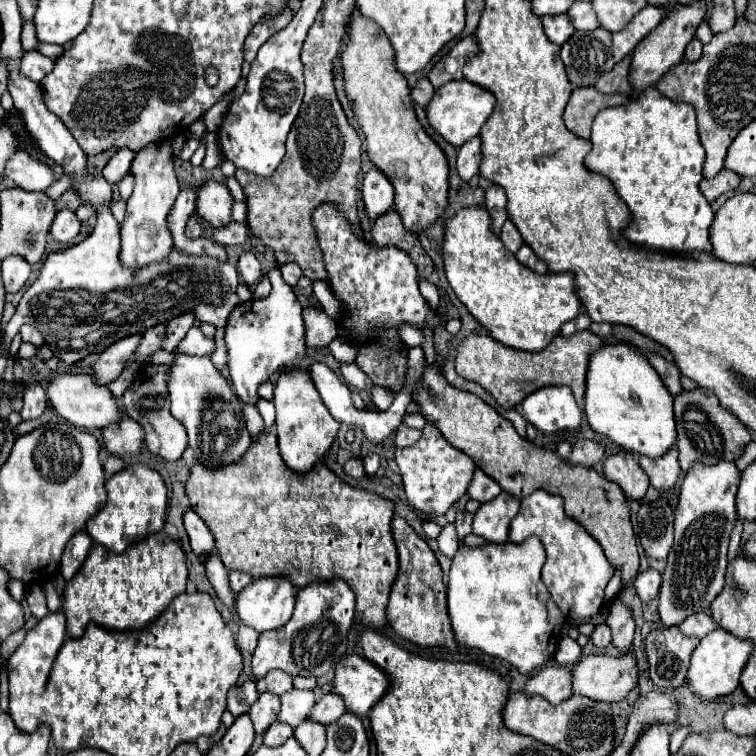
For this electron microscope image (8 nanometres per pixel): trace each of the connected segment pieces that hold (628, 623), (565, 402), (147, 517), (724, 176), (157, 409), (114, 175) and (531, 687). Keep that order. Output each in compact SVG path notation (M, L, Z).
M614 598L610 604L610 614L606 624L612 630L612 644L622 652L634 652L632 640L634 640L634 618L632 618L632 606L622 602L620 598Z
M548 386L532 392L522 402L526 420L542 432L560 432L578 428L582 410L578 408L572 390Z
M144 464L126 466L106 480L106 492L106 506L86 522L86 532L96 544L102 544L112 552L124 552L132 542L162 530L168 498L166 484L156 470Z
M720 170L720 174L716 174L714 178L710 180L702 180L700 182L700 192L706 196L708 202L716 200L720 194L724 192L730 192L730 190L736 190L740 186L740 176L736 172L730 172L730 170Z
M152 364L142 368L136 380L132 382L132 386L122 396L122 410L144 428L144 444L148 446L148 450L152 454L162 456L164 460L174 462L182 456L184 448L188 446L188 438L186 438L184 426L180 426L180 422L176 422L176 418L172 418L170 414L170 398L168 398L166 380L168 380L166 366Z
M128 148L118 150L118 152L110 158L110 162L104 166L102 176L104 176L110 184L120 182L120 180L130 172L132 160L134 160L134 152L132 152L132 150L128 150Z
M566 666L542 668L536 676L532 676L526 682L524 692L528 696L540 694L550 704L556 706L556 704L560 704L572 696L572 670Z

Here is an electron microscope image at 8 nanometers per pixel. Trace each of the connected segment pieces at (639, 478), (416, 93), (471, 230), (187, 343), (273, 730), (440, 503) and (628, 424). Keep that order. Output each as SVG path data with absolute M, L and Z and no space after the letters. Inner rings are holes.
M632 452L608 456L604 462L604 478L620 484L624 494L632 500L642 500L648 490L648 476L638 466Z
M420 78L420 80L416 82L416 86L412 88L412 92L410 92L412 100L414 100L416 104L420 104L420 106L426 106L426 104L430 102L432 94L434 94L434 86L430 84L428 78Z
M482 206L462 208L444 224L442 260L448 284L458 300L494 340L508 348L544 350L562 324L584 310L574 294L574 276L568 272L536 274L522 266L490 230L488 212Z
M190 328L186 338L178 344L178 350L180 352L186 352L186 354L194 354L194 356L210 356L214 352L216 344L214 344L214 338L206 338L202 334L200 328Z
M274 722L268 732L264 734L264 744L266 746L280 746L286 738L290 738L294 734L294 728L282 722Z
M426 424L426 428L422 430L422 438L418 442L414 442L408 448L398 448L394 458L404 480L406 498L410 506L418 512L418 518L422 522L432 520L436 516L444 516L448 508L466 494L468 482L472 480L476 468L472 458L450 446L440 434L440 430L432 424Z
M604 342L600 350L596 350L588 358L588 372L586 372L586 398L584 398L584 414L592 430L602 434L604 438L612 440L614 444L644 454L648 458L662 456L674 442L676 442L676 428L674 428L674 410L672 410L672 394L668 394L666 386L660 382L656 370L652 370L650 362L644 354L628 342Z

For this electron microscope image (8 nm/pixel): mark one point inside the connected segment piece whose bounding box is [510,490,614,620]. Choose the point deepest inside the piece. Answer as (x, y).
(576, 572)

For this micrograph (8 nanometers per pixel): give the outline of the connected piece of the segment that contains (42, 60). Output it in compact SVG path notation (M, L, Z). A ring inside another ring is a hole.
M24 52L24 58L22 58L22 72L32 80L32 82L40 82L46 74L52 72L52 66L54 66L54 60L50 60L48 56L40 54L40 52Z

